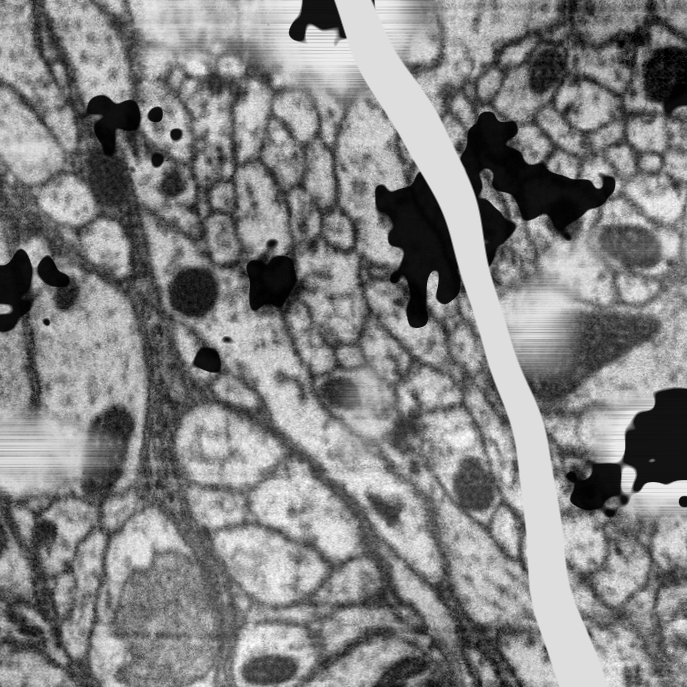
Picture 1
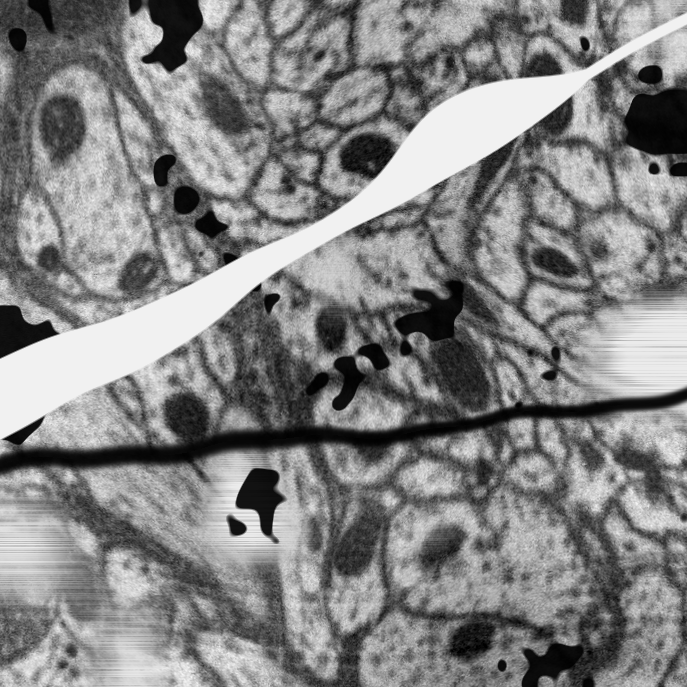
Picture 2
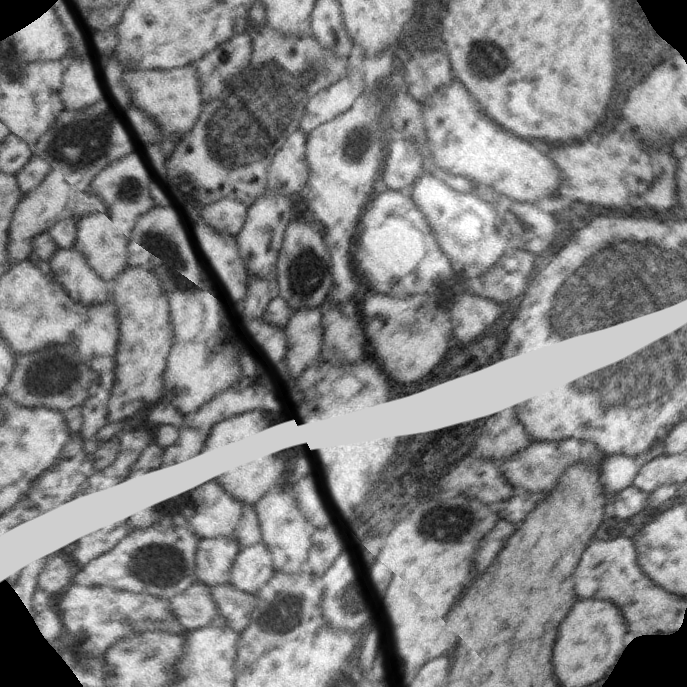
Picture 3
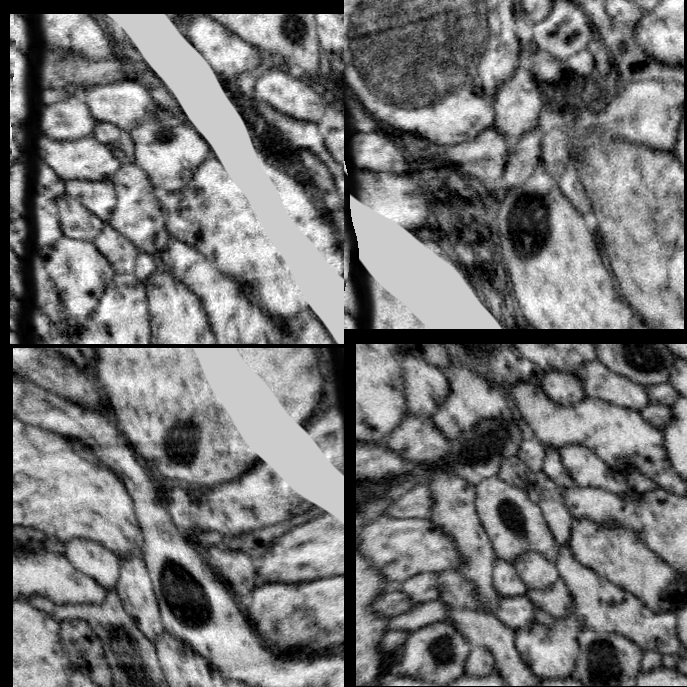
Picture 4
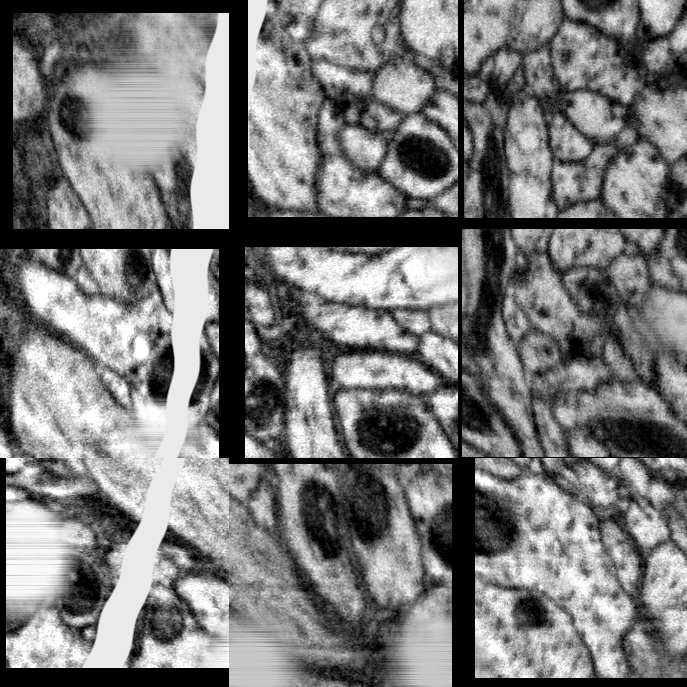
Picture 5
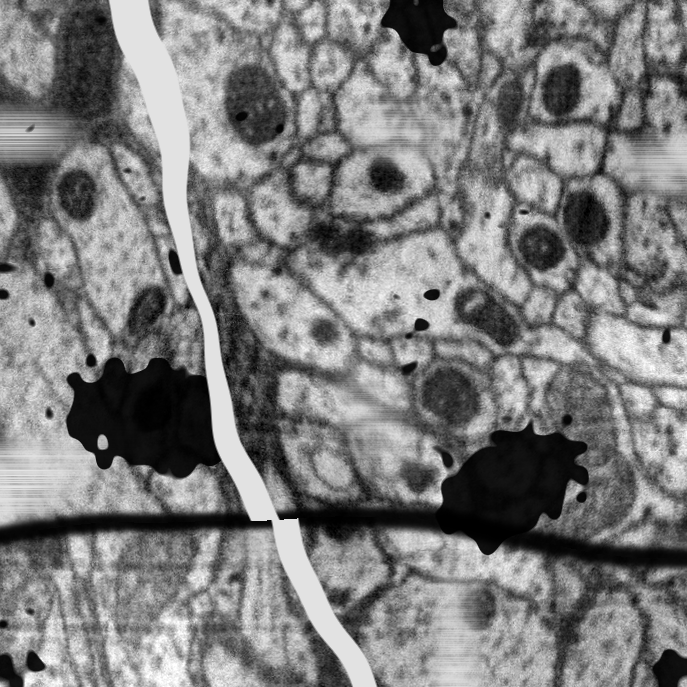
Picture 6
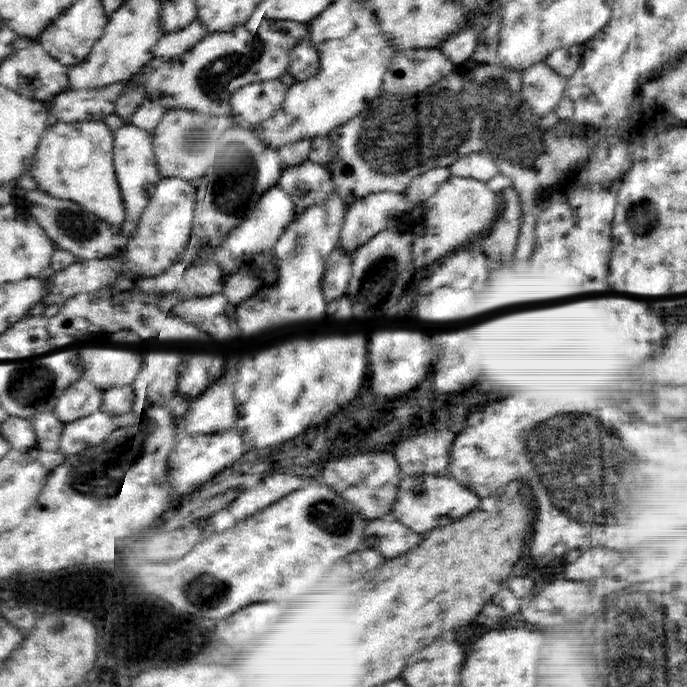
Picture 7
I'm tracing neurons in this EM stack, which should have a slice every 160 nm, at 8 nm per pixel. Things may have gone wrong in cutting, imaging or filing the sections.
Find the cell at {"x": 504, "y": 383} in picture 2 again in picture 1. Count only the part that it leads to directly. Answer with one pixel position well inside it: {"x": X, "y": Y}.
{"x": 381, "y": 351}

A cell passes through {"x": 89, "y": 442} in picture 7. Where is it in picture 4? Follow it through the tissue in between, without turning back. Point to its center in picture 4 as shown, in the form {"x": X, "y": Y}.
{"x": 97, "y": 195}

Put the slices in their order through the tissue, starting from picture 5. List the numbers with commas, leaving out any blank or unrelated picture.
5, 2, 6, 7, 3, 4, 1

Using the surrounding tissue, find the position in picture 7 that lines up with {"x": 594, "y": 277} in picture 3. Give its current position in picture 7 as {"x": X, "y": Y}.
{"x": 577, "y": 419}

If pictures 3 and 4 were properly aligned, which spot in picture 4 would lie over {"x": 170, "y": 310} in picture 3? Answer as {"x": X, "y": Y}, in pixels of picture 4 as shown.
{"x": 598, "y": 542}

